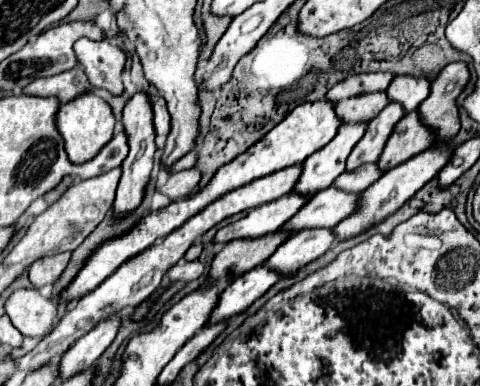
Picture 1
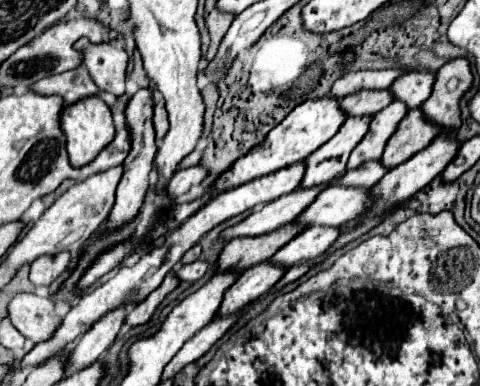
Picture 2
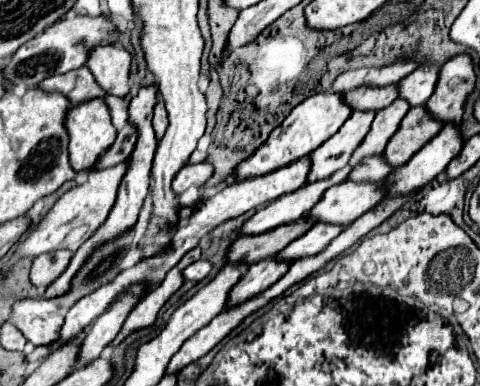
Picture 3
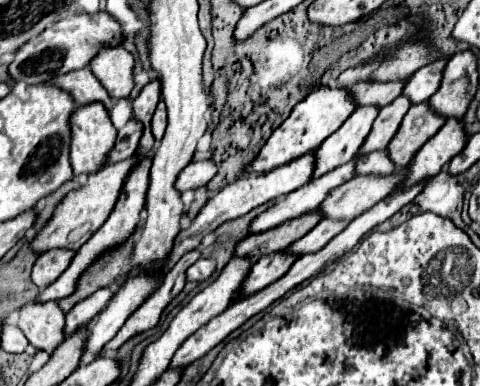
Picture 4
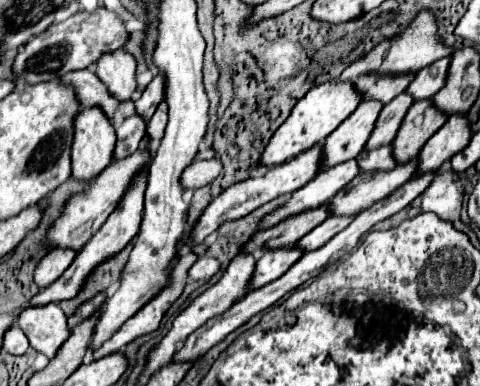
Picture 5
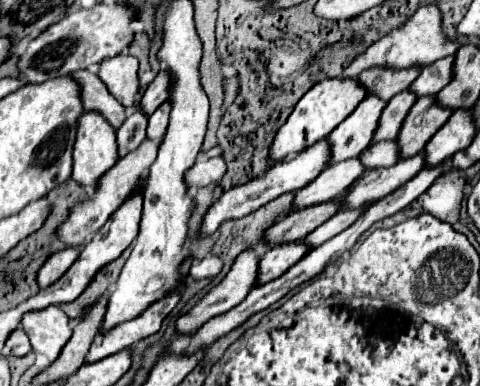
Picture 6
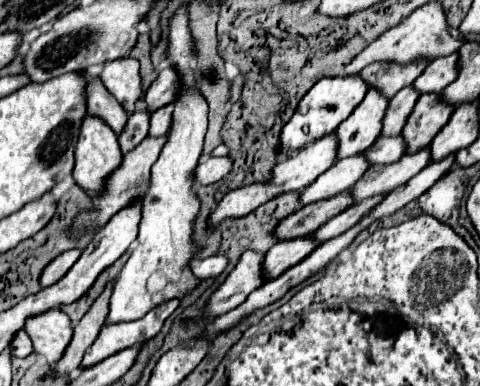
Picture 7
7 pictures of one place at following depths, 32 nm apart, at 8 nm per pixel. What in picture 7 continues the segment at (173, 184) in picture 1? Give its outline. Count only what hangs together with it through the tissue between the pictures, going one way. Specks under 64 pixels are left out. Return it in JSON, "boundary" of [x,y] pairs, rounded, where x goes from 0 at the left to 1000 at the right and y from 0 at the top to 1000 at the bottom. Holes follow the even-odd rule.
{"boundary":[[[433,404],[429,415],[417,415],[408,446],[404,446],[404,477],[446,477],[458,472],[475,456],[475,446],[483,440],[483,415],[475,404],[450,409],[450,404]]]}

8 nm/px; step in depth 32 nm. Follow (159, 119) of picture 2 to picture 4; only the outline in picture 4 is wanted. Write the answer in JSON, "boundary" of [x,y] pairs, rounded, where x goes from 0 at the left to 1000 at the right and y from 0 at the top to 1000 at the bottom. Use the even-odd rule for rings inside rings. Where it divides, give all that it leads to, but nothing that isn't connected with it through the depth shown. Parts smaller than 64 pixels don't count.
{"boundary":[[[342,264],[329,269],[329,280],[325,280],[325,290],[321,290],[321,306],[317,306],[317,316],[313,316],[313,332],[317,332],[321,363],[333,368],[338,352],[342,352],[342,332],[346,332],[346,269],[342,269]]]}

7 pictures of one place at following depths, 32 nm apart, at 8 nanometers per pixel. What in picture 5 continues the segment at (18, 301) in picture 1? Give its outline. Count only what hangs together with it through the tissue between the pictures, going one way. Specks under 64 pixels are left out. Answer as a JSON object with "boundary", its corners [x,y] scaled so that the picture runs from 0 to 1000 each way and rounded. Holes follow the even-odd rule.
{"boundary":[[[100,788],[92,798],[54,798],[33,839],[58,870],[63,896],[100,927],[113,927],[121,902],[146,870],[142,824],[133,808],[125,808],[121,788]]]}

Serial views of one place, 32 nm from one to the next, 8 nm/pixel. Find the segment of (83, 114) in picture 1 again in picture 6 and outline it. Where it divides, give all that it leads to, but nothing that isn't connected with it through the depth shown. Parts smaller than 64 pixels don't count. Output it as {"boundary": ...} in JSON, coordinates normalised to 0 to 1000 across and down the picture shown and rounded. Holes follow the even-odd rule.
{"boundary":[[[175,290],[154,373],[150,461],[179,487],[200,487],[204,466],[246,415],[242,337],[213,301],[200,301],[200,290]]]}

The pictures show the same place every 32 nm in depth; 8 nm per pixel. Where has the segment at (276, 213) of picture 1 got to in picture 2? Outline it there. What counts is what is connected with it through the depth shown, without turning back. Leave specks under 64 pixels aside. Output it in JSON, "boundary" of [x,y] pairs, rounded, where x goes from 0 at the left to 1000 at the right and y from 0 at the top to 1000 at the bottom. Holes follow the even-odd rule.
{"boundary":[[[667,477],[654,487],[633,487],[633,492],[613,492],[604,503],[592,503],[583,513],[575,513],[571,523],[558,523],[546,539],[529,544],[500,580],[467,596],[463,611],[471,622],[483,622],[492,611],[542,611],[542,606],[567,601],[592,580],[604,580],[658,518],[658,508],[679,482],[683,477]]]}

